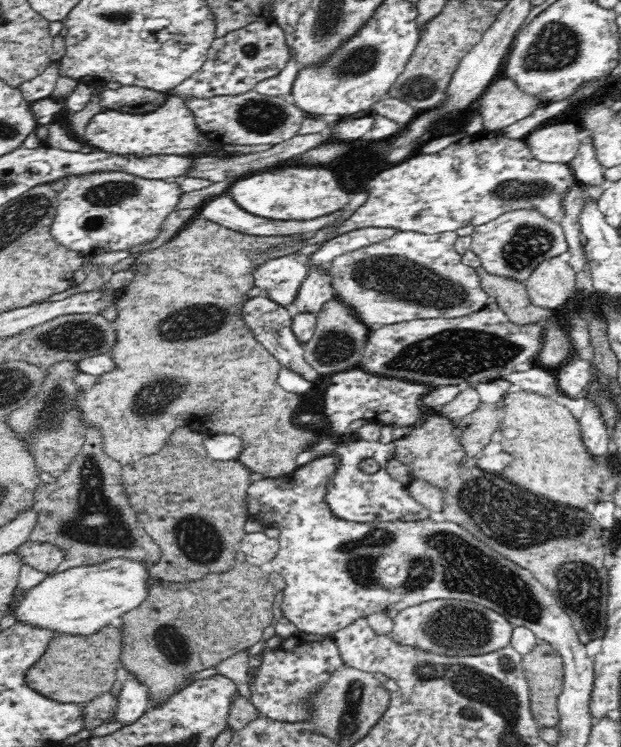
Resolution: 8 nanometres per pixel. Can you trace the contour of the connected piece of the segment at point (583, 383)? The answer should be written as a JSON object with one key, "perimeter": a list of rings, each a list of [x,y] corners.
{"perimeter":[[[574,355],[572,360],[568,360],[553,373],[565,398],[576,398],[592,380],[592,363]]]}

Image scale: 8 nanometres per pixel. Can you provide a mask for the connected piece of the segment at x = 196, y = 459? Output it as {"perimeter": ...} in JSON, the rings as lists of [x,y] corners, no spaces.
{"perimeter":[[[178,426],[171,434],[170,440],[166,445],[156,454],[152,456],[141,458],[139,461],[122,465],[121,483],[123,484],[124,492],[127,494],[131,507],[137,514],[137,519],[142,523],[142,528],[149,534],[152,540],[161,548],[161,557],[156,564],[148,564],[148,571],[151,577],[155,578],[157,582],[190,582],[200,580],[208,574],[220,574],[228,572],[236,559],[236,552],[241,548],[241,540],[244,538],[246,532],[244,531],[244,524],[248,520],[249,515],[247,511],[247,488],[251,485],[250,474],[252,473],[247,466],[241,462],[236,461],[223,461],[211,459],[206,455],[204,448],[205,433],[197,432],[197,427],[184,427]]]}

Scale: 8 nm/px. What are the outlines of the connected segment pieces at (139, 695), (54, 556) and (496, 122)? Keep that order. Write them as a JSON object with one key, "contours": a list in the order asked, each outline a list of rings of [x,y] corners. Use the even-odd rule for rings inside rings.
{"contours":[[[[127,674],[127,680],[123,682],[112,720],[121,722],[122,726],[134,724],[146,711],[148,711],[150,699],[148,687],[134,679],[133,674]]],[[[27,540],[16,548],[15,553],[20,557],[23,564],[30,565],[38,572],[50,574],[64,560],[64,550],[50,542],[34,542]]],[[[503,75],[487,87],[479,98],[479,112],[483,117],[483,126],[488,131],[500,131],[538,108],[538,100],[526,96],[516,83]],[[520,102],[524,110],[520,110]]]]}

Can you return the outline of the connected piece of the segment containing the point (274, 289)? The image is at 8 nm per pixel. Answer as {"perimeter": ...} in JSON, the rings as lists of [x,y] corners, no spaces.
{"perimeter":[[[296,252],[270,258],[256,268],[253,275],[255,287],[263,289],[264,296],[291,310],[291,302],[310,274],[309,262],[309,255],[297,255]]]}

